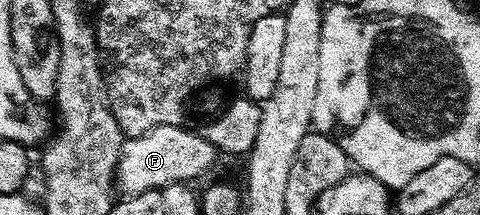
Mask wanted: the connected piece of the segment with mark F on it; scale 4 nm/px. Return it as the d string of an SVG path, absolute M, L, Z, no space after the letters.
M155 126L136 138L125 137L118 156L114 186L121 195L131 196L147 190L160 190L171 182L191 183L204 174L218 158L218 152L204 139L203 133L184 126Z

